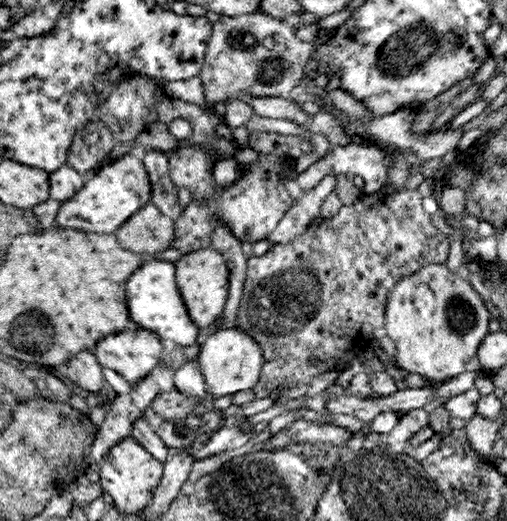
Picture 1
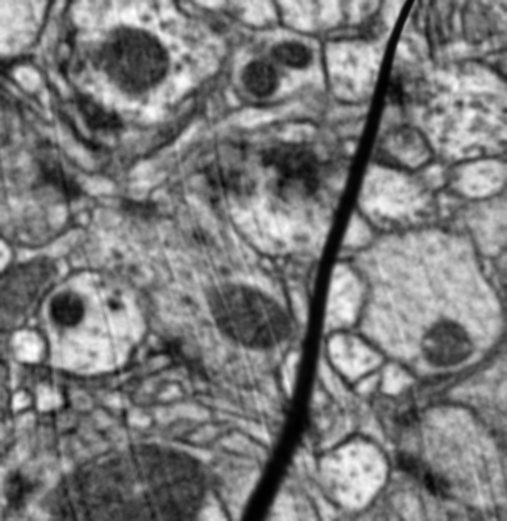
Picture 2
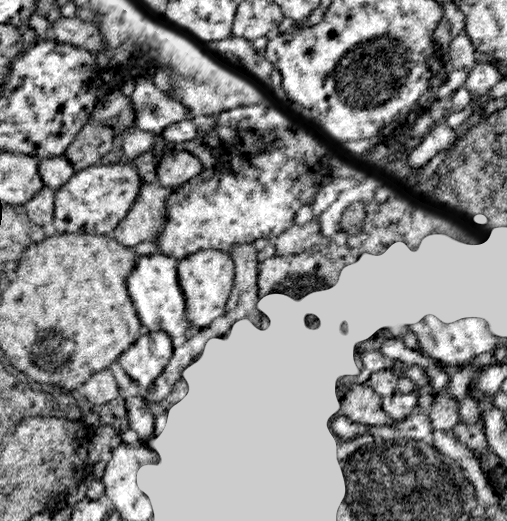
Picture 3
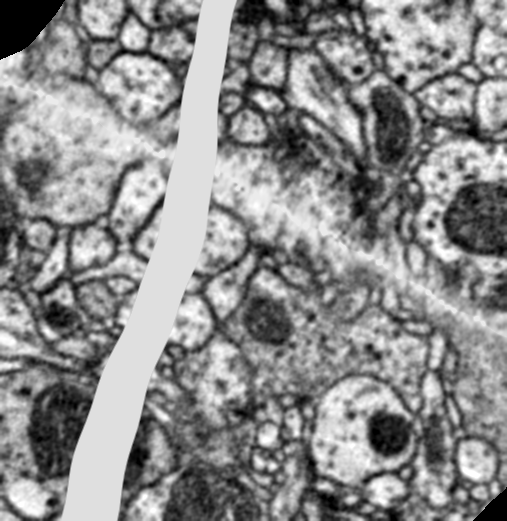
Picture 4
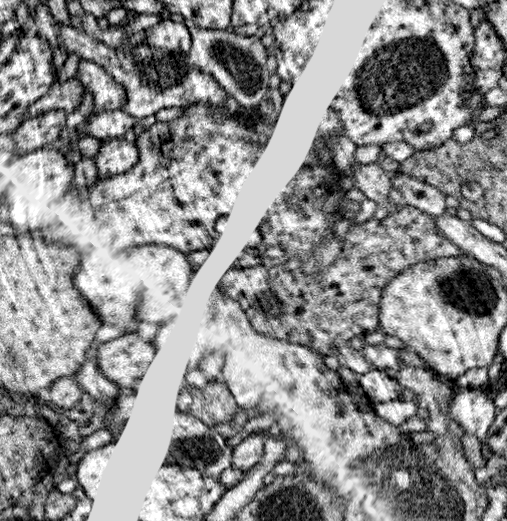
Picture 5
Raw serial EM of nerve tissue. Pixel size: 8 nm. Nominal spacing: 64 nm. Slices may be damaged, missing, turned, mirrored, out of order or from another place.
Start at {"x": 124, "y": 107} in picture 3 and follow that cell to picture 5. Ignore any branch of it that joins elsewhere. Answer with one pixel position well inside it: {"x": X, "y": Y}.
{"x": 67, "y": 95}

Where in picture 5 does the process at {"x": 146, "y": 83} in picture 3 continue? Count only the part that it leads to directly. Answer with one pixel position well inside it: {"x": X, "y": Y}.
{"x": 108, "y": 95}

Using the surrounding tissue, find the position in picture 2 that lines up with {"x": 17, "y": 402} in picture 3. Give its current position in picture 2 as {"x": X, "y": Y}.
{"x": 481, "y": 391}

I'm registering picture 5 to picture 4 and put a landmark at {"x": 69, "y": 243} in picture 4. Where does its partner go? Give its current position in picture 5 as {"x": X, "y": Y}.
{"x": 99, "y": 372}

